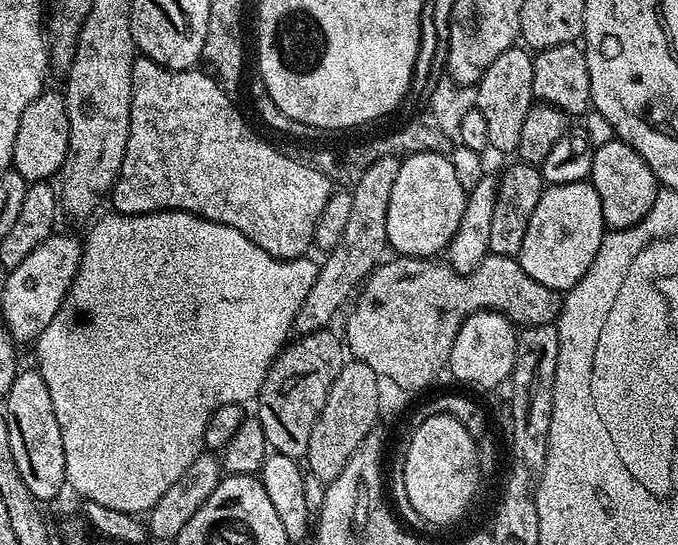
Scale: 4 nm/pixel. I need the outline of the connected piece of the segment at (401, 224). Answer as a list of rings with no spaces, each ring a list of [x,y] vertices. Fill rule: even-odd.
[[[443,151],[405,155],[399,161],[386,210],[387,247],[401,256],[432,258],[443,253],[460,228],[465,195]]]

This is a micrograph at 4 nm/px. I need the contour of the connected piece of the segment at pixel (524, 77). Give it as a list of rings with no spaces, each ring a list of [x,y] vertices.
[[[520,46],[507,48],[482,75],[475,85],[476,105],[482,118],[486,118],[486,127],[490,133],[490,148],[494,153],[515,153],[518,138],[522,134],[522,122],[526,122],[526,114],[532,109],[534,97],[532,83],[534,82],[533,53]]]

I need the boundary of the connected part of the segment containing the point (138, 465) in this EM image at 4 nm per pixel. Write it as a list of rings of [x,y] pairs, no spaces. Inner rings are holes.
[[[146,212],[138,216],[111,214],[104,216],[82,240],[80,265],[76,277],[58,310],[54,322],[42,330],[40,339],[35,341],[38,371],[50,390],[50,402],[54,402],[54,414],[62,430],[62,446],[66,454],[66,481],[85,501],[93,500],[110,510],[147,513],[156,505],[158,498],[186,474],[190,462],[201,455],[206,422],[218,406],[227,404],[247,405],[247,400],[255,401],[260,394],[260,386],[268,373],[274,357],[285,347],[288,332],[293,331],[295,315],[314,286],[318,271],[317,261],[301,258],[298,260],[276,260],[266,250],[254,246],[250,238],[238,234],[225,224],[195,216],[192,212]]]

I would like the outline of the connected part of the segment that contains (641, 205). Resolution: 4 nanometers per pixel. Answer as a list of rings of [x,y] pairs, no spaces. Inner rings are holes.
[[[613,138],[605,145],[594,148],[594,162],[590,183],[598,190],[598,198],[602,201],[602,218],[609,229],[629,228],[642,218],[654,206],[658,181],[655,174],[646,166],[642,154],[634,150],[628,143],[619,138]]]

